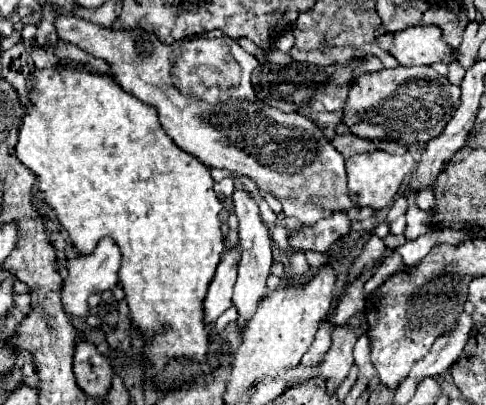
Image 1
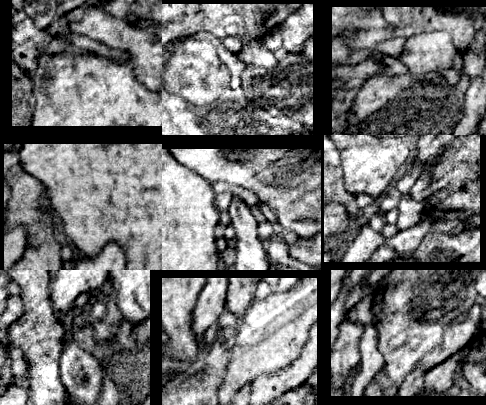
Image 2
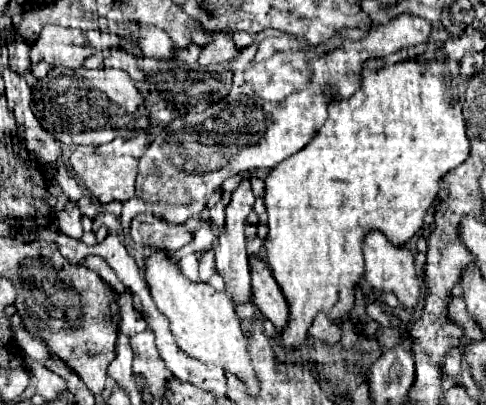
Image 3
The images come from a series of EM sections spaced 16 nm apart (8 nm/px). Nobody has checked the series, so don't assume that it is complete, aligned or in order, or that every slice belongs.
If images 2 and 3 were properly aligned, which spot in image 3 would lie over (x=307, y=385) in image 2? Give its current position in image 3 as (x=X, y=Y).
(x=170, y=378)

